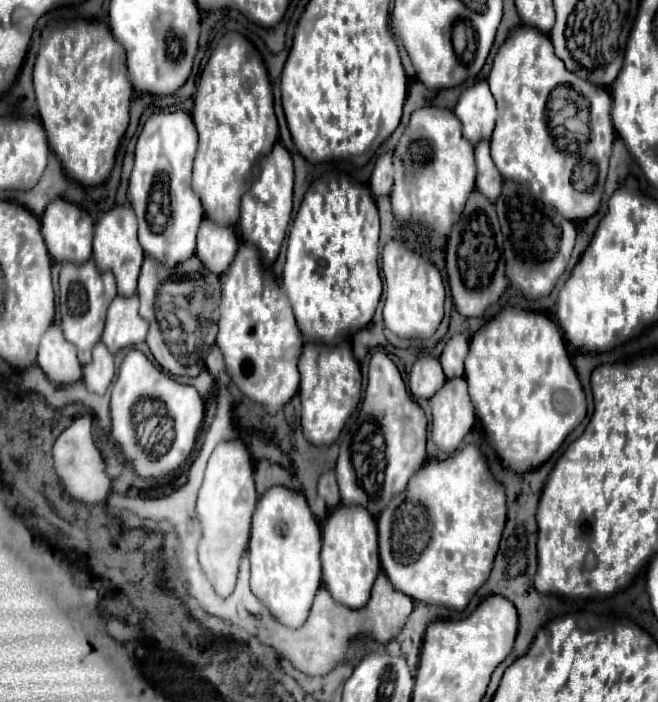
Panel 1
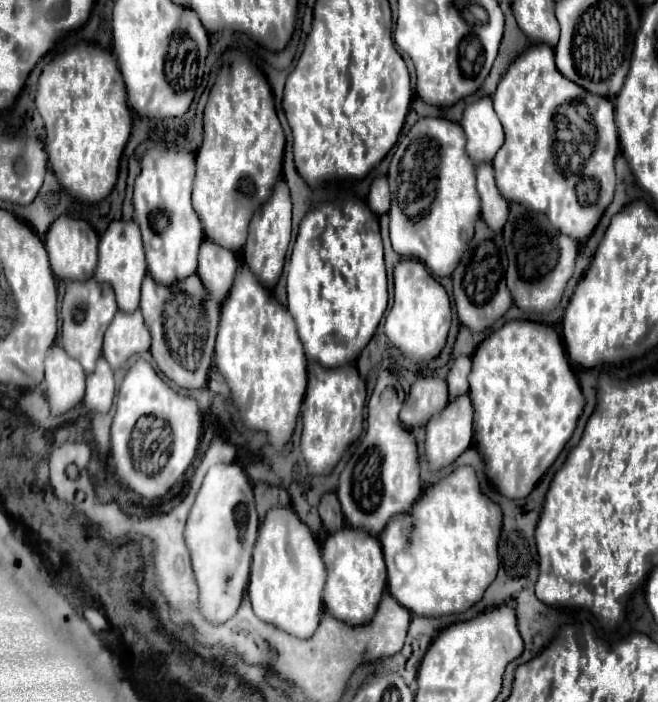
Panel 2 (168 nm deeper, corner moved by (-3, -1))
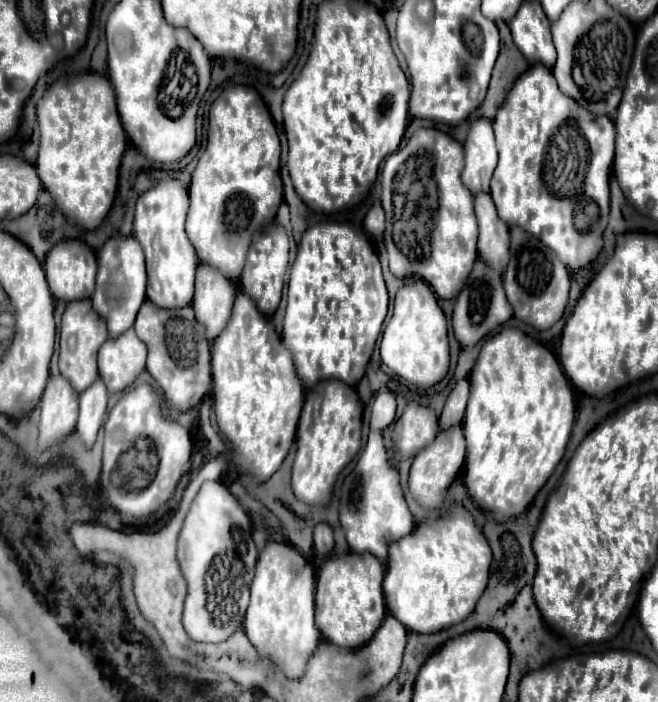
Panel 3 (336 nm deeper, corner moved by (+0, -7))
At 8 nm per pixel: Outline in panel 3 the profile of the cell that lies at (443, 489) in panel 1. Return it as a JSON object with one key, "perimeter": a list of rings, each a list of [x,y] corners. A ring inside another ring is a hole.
{"perimeter":[[[456,503],[450,513],[418,523],[410,535],[390,543],[384,577],[386,607],[408,631],[436,633],[456,625],[474,611],[484,593],[490,563],[492,553],[482,529],[470,511]]]}

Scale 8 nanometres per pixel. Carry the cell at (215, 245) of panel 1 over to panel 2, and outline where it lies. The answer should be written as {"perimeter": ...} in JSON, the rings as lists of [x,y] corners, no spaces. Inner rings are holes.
{"perimeter":[[[209,239],[201,243],[197,275],[201,277],[211,299],[215,299],[217,303],[225,301],[233,285],[235,271],[237,271],[237,255],[233,255],[233,251],[225,251],[223,247],[209,243]]]}

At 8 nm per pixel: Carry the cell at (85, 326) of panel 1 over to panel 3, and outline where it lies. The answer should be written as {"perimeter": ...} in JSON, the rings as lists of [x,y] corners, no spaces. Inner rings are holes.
{"perimeter":[[[90,299],[82,301],[70,301],[66,305],[66,311],[62,315],[62,329],[60,329],[60,373],[72,383],[72,387],[82,393],[98,379],[98,367],[96,367],[96,353],[100,345],[108,339],[106,333],[106,321],[98,317],[92,309]]]}

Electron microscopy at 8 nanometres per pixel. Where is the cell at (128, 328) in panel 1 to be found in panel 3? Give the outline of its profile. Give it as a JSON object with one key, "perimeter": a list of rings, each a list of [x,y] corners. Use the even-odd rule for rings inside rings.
{"perimeter":[[[134,329],[106,339],[98,351],[98,369],[110,393],[126,389],[146,365],[146,345],[138,339]]]}

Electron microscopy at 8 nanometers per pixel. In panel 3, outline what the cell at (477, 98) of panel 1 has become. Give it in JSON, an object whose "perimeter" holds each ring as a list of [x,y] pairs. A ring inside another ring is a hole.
{"perimeter":[[[480,117],[470,123],[468,137],[464,141],[464,155],[466,165],[462,171],[462,181],[472,193],[488,191],[490,177],[498,163],[498,149],[494,139],[492,121]]]}

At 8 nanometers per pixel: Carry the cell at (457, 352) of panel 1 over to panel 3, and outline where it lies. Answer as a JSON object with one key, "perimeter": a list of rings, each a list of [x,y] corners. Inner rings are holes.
{"perimeter":[[[458,379],[454,389],[450,391],[446,405],[442,409],[440,415],[440,429],[448,429],[452,425],[460,425],[464,411],[466,411],[466,403],[468,403],[468,379]]]}

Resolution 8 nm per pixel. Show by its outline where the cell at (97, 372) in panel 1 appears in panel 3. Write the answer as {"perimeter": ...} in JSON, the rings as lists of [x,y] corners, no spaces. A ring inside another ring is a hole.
{"perimeter":[[[98,377],[98,381],[90,385],[90,389],[80,393],[80,417],[76,431],[80,433],[88,449],[94,445],[98,429],[104,423],[106,407],[108,407],[108,389],[106,385],[102,385],[102,379]]]}

